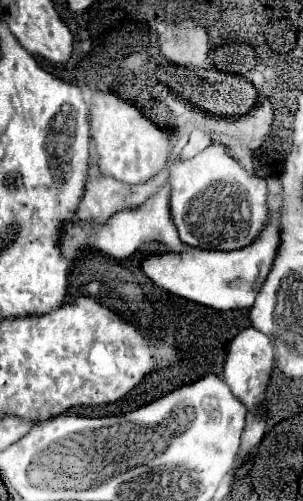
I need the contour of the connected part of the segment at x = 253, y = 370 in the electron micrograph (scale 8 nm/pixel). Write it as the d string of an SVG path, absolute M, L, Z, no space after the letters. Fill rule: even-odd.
M249 326L232 340L222 378L228 384L228 388L232 390L232 394L248 408L248 412L256 412L262 400L266 398L266 388L270 382L272 366L274 366L274 348L267 335Z

